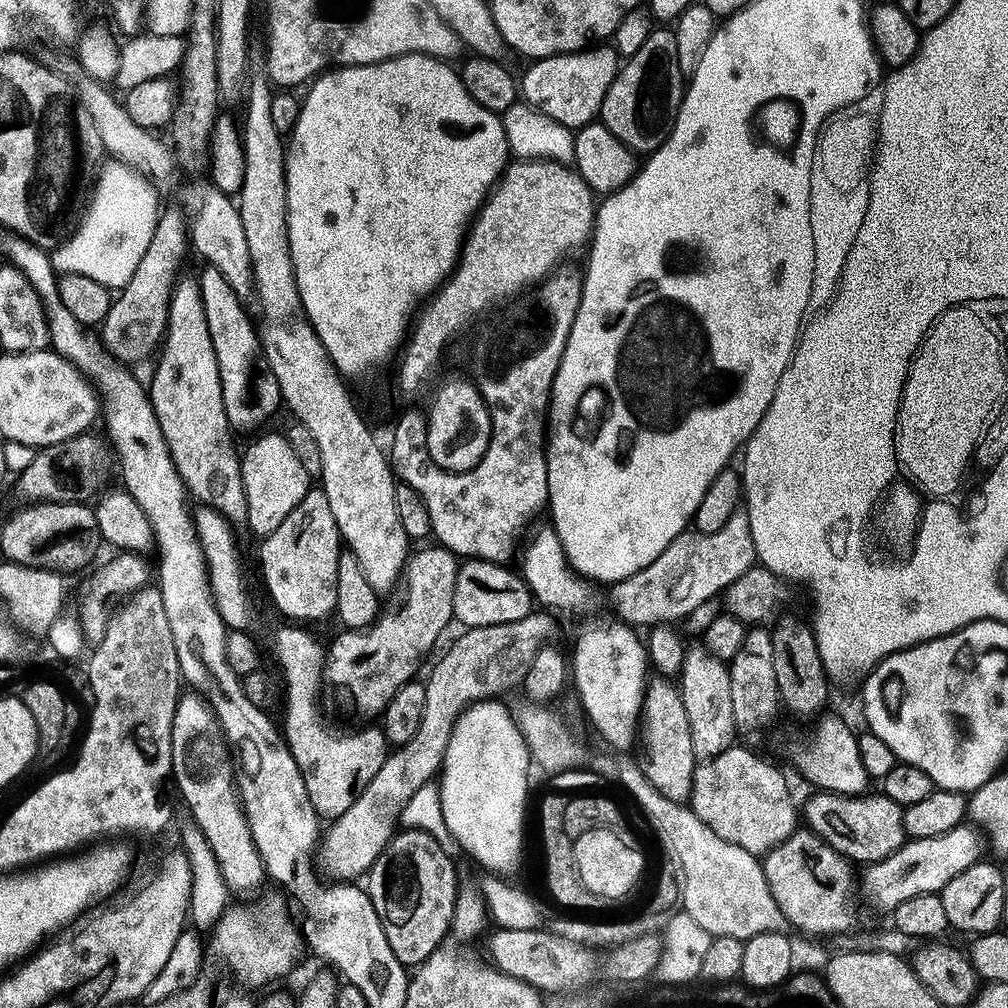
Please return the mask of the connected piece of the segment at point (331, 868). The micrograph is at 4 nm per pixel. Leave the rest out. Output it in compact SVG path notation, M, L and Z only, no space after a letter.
M534 610L520 620L504 622L498 626L478 626L461 631L461 636L452 644L452 649L437 662L432 668L432 673L426 678L425 694L426 700L422 711L422 720L418 725L417 733L404 745L389 751L386 762L382 762L382 770L370 778L366 790L356 797L354 806L350 810L341 812L339 816L331 821L332 824L323 829L318 841L318 860L320 856L319 871L325 872L327 879L332 882L356 882L365 874L369 873L372 864L382 855L398 828L398 821L401 819L401 812L410 802L410 798L422 789L424 784L429 783L439 773L440 767L444 765L446 746L450 740L454 722L460 713L469 704L477 700L487 700L493 694L500 694L503 688L508 690L523 683L526 671L534 660L538 650L556 637L558 626L553 613L546 610Z

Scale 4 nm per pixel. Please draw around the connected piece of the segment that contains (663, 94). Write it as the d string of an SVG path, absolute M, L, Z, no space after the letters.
M653 27L650 38L642 42L638 54L621 63L610 90L600 107L599 119L614 137L633 153L651 154L664 145L674 130L680 103L684 101L686 74L678 66L678 42L675 31Z

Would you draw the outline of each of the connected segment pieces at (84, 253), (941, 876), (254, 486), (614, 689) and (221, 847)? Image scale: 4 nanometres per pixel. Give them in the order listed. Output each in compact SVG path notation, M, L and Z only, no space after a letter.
M119 162L105 163L91 189L92 201L88 204L88 213L85 214L80 229L69 240L67 237L51 253L52 267L55 271L69 276L85 276L103 284L109 290L123 288L126 282L130 282L134 270L138 270L138 262L142 262L146 246L150 246L150 238L154 238L154 226L162 212L160 200L156 197L156 188L157 185L152 180L136 172L130 165Z
M966 822L957 825L951 832L938 834L937 837L905 839L903 846L890 858L877 864L867 865L863 869L864 877L861 880L859 877L859 887L860 884L864 887L865 898L874 907L885 908L885 910L897 908L902 902L906 902L906 898L914 898L914 894L930 894L931 892L938 894L946 886L946 882L954 878L954 874L962 874L962 870L974 866L981 859L980 840L982 844L981 833Z
M270 432L260 437L240 456L242 470L242 486L246 490L246 512L249 528L257 538L274 534L282 521L289 516L290 510L306 498L310 487L310 477L302 466L301 460L295 456L287 435Z
M596 620L584 624L576 636L576 649L570 652L570 680L576 683L576 692L580 695L580 704L588 715L596 732L612 750L628 750L638 736L638 725L642 720L644 690L650 679L650 661L645 641L636 637L637 629L622 620Z
M188 690L181 695L176 704L176 713L172 723L172 774L171 779L176 780L176 788L180 796L188 806L190 818L201 828L206 842L217 858L218 869L229 893L252 892L260 883L265 883L266 873L264 863L254 846L254 840L250 834L248 819L244 817L244 808L240 805L240 793L236 786L234 775L234 756L224 739L224 731L220 729L220 723L212 707L195 690Z

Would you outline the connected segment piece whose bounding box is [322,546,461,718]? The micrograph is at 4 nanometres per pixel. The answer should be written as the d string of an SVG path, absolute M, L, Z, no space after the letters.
M435 547L413 551L408 557L397 612L381 611L378 619L366 628L340 630L332 645L327 645L322 684L326 696L342 711L379 717L395 692L417 675L424 651L434 647L444 627L453 623L452 595L456 592L461 561L448 548Z

